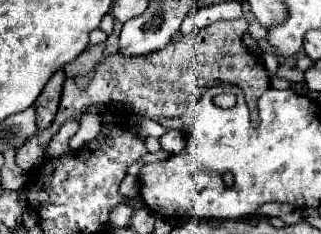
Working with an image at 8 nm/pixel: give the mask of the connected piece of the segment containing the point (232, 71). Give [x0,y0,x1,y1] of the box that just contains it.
[16,20,270,172]

